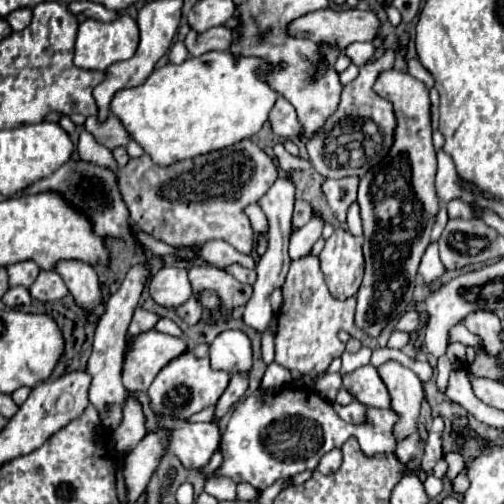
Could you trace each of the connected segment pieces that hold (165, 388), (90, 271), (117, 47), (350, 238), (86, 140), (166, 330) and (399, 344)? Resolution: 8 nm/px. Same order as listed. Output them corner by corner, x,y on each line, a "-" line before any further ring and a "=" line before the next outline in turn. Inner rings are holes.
197,344
189,348
187,352
179,354
173,358
155,378
155,382
149,388
149,400
151,408
155,414
169,414
177,418
189,418
195,412
201,412
207,406
213,406
221,394
225,392
229,384
229,374
227,372
215,372
209,366
209,346
207,344
=
61,260
55,264
53,270
63,278
75,302
89,312
89,318
91,320
101,318
105,308
103,308
95,268
81,260
=
121,16
119,20
109,24
87,18
85,22
79,24
79,30
77,30
73,62
75,66
87,68
87,70
107,70
107,66
111,66
113,62
131,58
137,50
137,42
139,42
139,30
131,16
=
337,228
325,242
319,262
323,278
335,298
345,300
357,294
365,272
365,258
353,234
=
83,130
79,138
79,156
81,160
97,162
97,166
113,166
113,170
117,170
117,162
113,162
111,150
99,144
87,130
=
161,318
159,322
157,322
157,326
155,326
155,330
159,330
159,332
163,332
163,334
171,334
171,336
183,336
183,332
181,332
181,328
173,322
173,320
169,320
169,318
=
393,332
389,342
387,342
387,348
397,348
399,350
399,348
403,348
409,342
411,342
411,336
407,332

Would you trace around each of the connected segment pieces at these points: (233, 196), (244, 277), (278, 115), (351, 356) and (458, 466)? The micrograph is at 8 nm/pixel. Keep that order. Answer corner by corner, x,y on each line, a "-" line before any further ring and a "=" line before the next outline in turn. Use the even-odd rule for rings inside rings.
241,140
213,154
197,156
185,162
175,162
173,166
165,168
157,166
149,158
149,154
143,154
141,158
133,158
125,168
119,170
119,186
125,204
129,206
131,222
137,230
153,236
155,240
161,240
179,250
189,250
193,254
199,252
201,246
209,240
225,240
241,254
251,254
255,246
255,236
245,214
245,208
249,204
257,204
261,196
269,190
269,186
277,180
277,176
277,162
251,140
=
231,264
227,268
223,268
227,274
231,274
235,280
239,282
255,282
255,270
249,270
249,268
243,268
241,264
=
283,96
277,98
277,102
269,114
269,122
271,122
271,128
277,136
283,136
283,138
289,138
289,136
301,138
303,136
303,128
299,124
295,108
=
361,346
361,350
357,352
343,352
341,354
341,362
343,362
341,374
347,374
349,370
355,370
359,366
365,366
369,364
369,360
371,360
371,348
367,346
=
451,452
451,454
447,454
447,456
445,456
445,460
447,460
447,464
449,464
447,478
449,478
449,480
453,480
453,478
455,478
455,476
457,476
465,467
465,458
463,458
463,454
461,454
461,452

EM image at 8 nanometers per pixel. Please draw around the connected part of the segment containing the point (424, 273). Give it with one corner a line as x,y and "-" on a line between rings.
431,244
423,258
421,258
421,264
419,264
419,276
423,278
425,284
431,284
433,280
439,280
441,276
445,274
445,268
439,260
439,250
437,250
437,244

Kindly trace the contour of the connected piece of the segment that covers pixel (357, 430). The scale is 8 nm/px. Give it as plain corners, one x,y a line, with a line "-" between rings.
283,386
275,390
257,388
233,408
219,444
223,464
213,472
213,476
227,476
235,484
247,482
261,492
277,480
287,480
299,472
315,470
325,452
341,448
351,436
357,438
363,454
367,456
395,452
395,422
397,414
391,410
367,408
367,422
355,426
341,420
333,406
313,390
301,386

